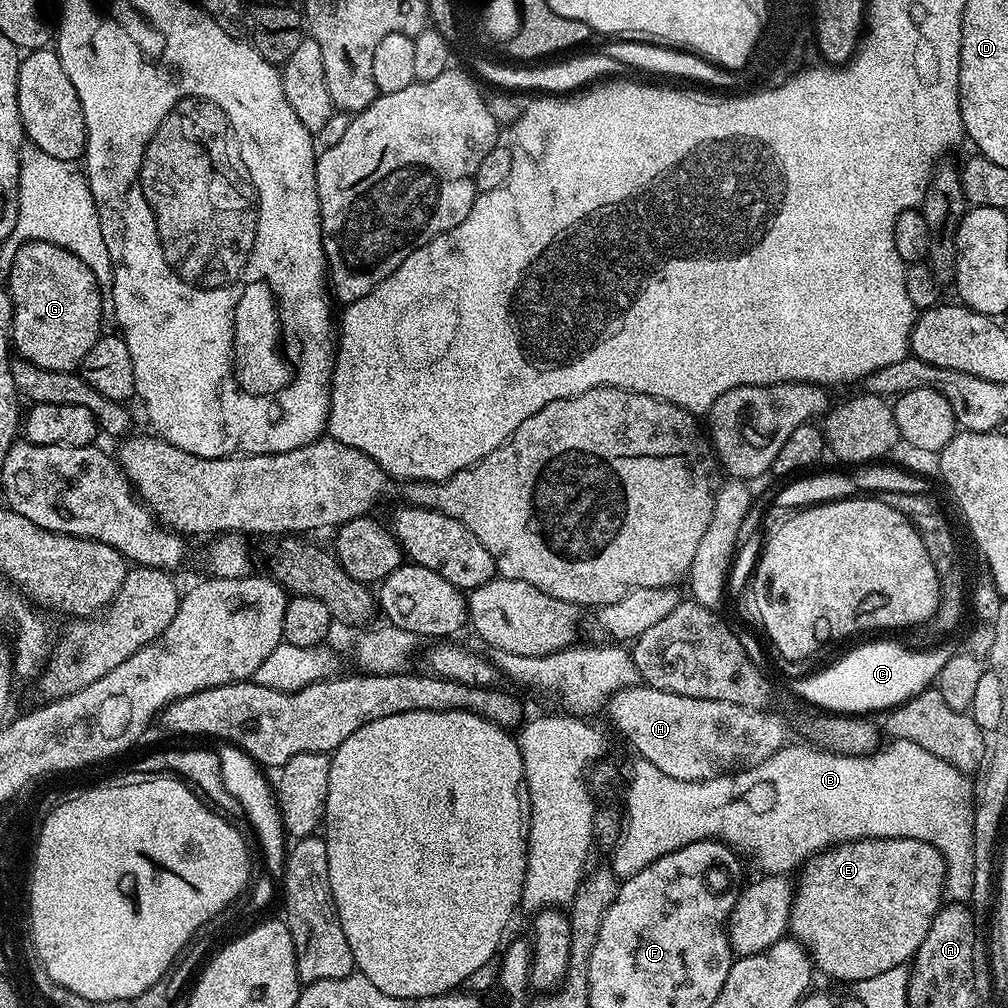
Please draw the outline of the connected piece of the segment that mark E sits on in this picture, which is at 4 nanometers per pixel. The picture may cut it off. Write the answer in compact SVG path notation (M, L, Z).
M870 838L869 840L847 840L844 844L833 844L824 852L818 852L804 861L799 869L798 877L794 884L792 897L792 909L788 919L788 927L791 935L799 940L808 950L813 965L824 976L832 980L848 980L855 982L866 978L876 977L879 973L885 973L894 967L907 965L916 955L918 946L922 946L922 938L926 938L926 930L930 930L930 922L934 922L937 912L942 907L944 900L944 879L946 878L946 866L942 854L930 846L930 842L918 842L914 838Z

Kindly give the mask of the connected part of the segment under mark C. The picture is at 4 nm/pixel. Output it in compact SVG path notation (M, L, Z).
M946 640L932 649L914 648L914 651L894 642L862 644L833 665L798 679L792 690L798 697L820 707L817 709L832 714L864 716L876 710L885 712L916 696L935 681L943 666L958 654L951 642Z

